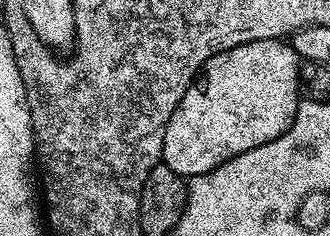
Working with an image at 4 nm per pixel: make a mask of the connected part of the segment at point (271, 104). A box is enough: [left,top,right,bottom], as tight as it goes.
[162,39,302,176]

